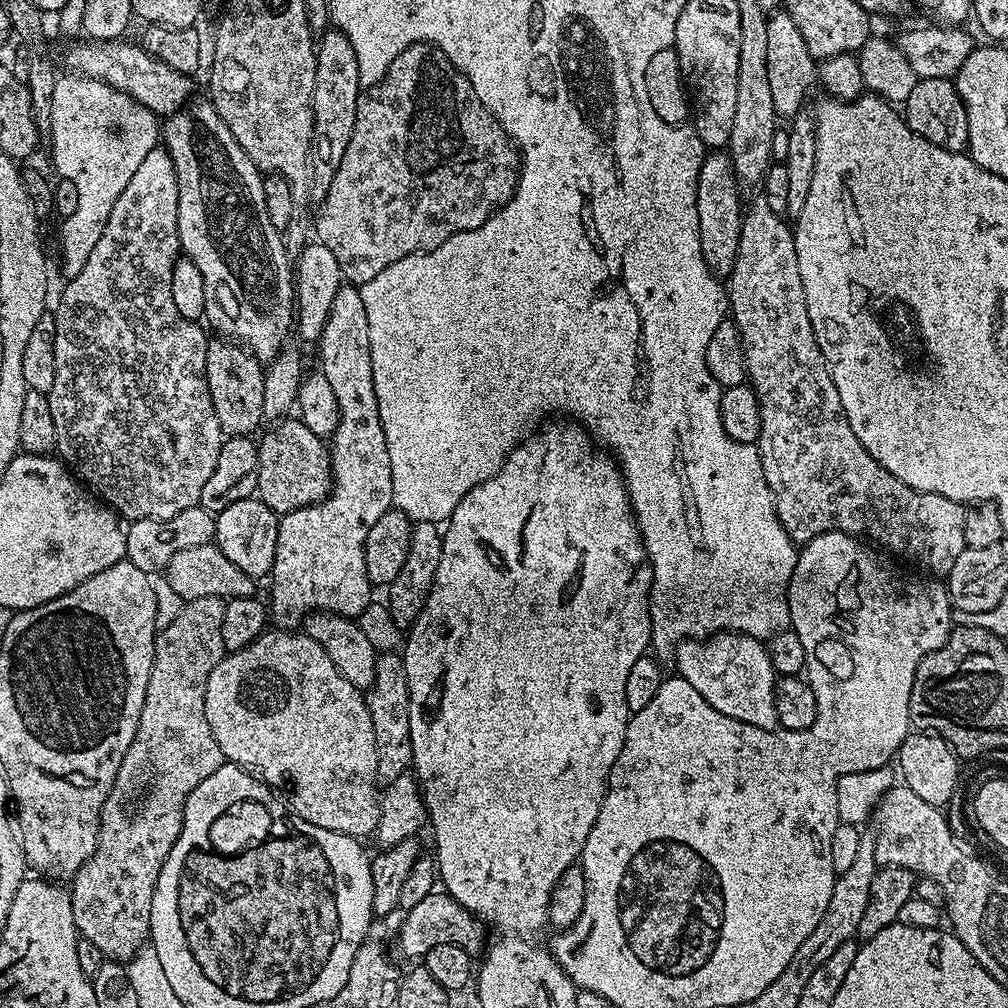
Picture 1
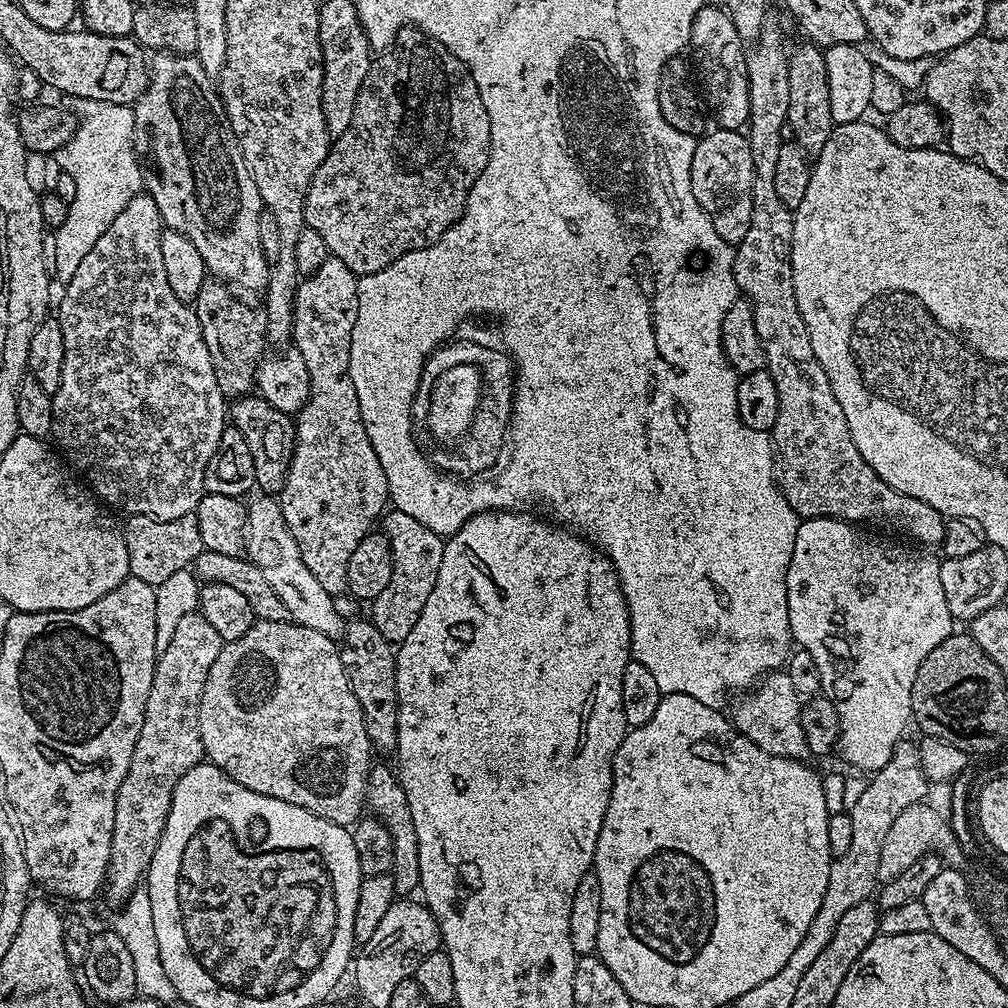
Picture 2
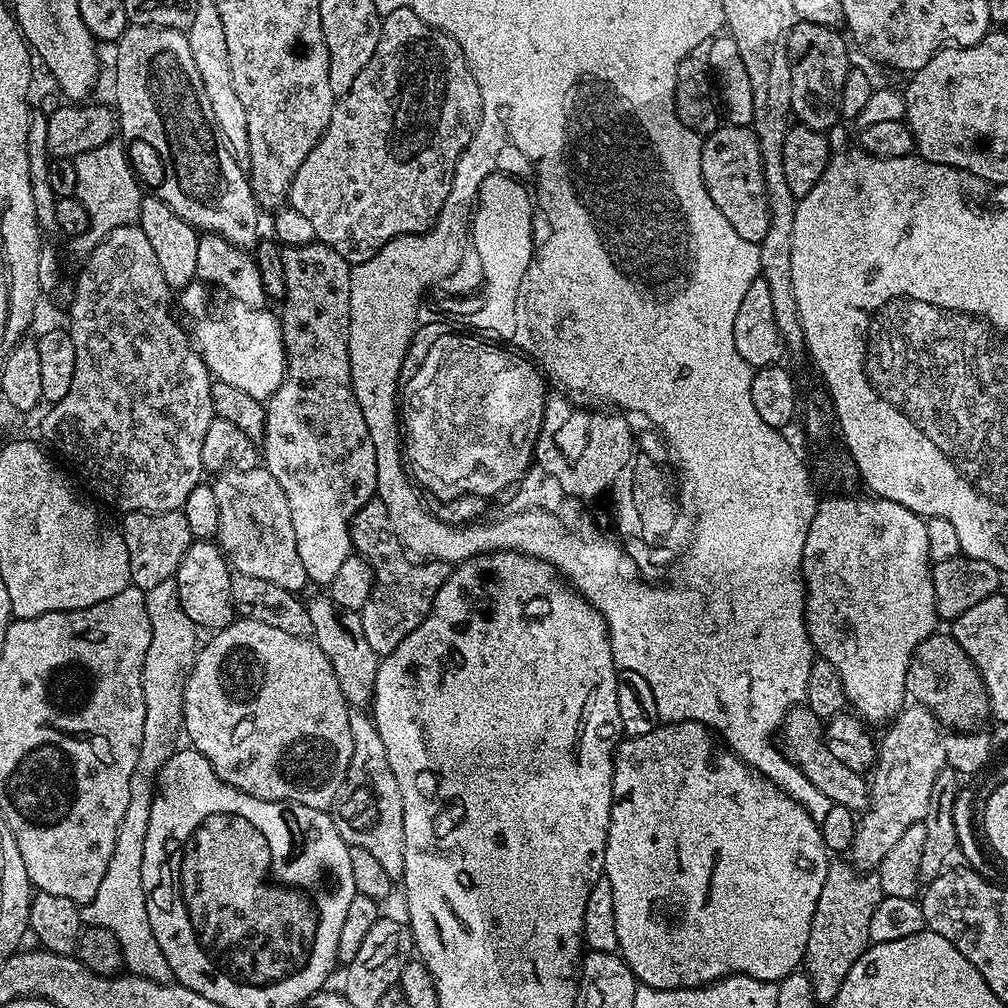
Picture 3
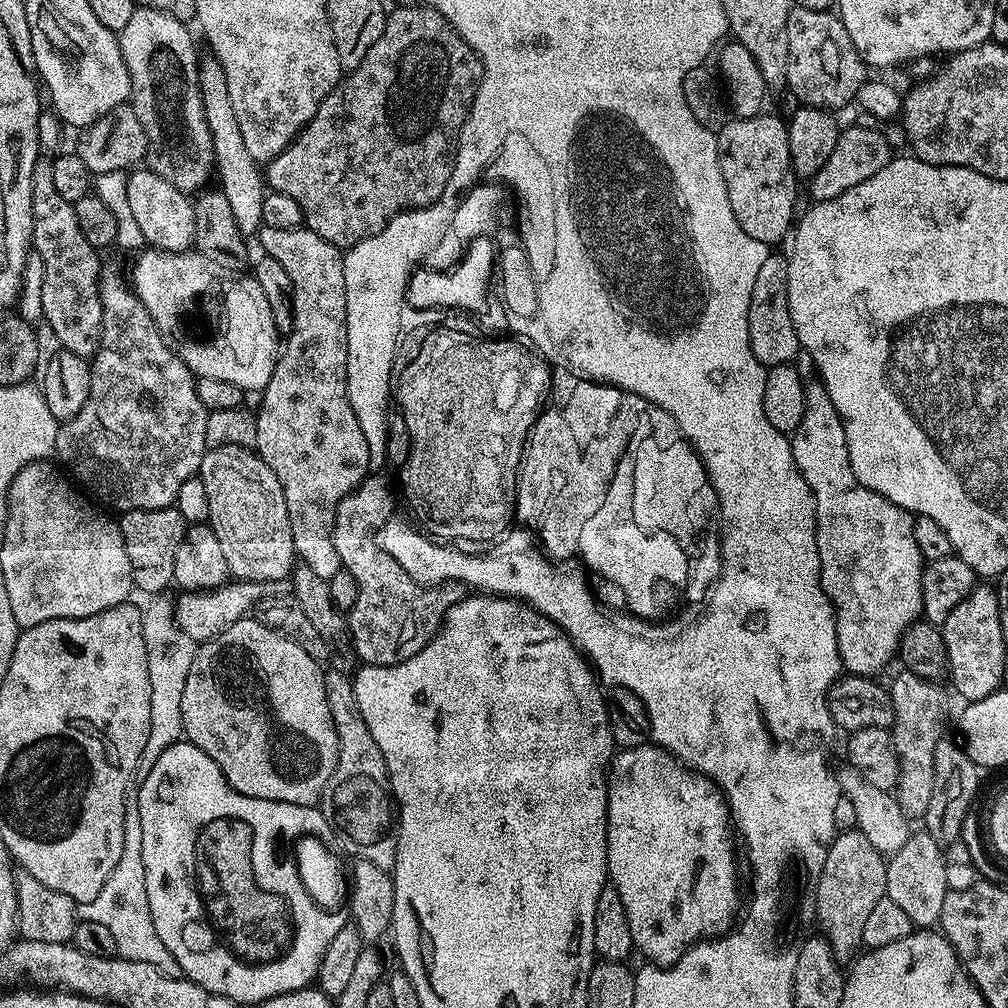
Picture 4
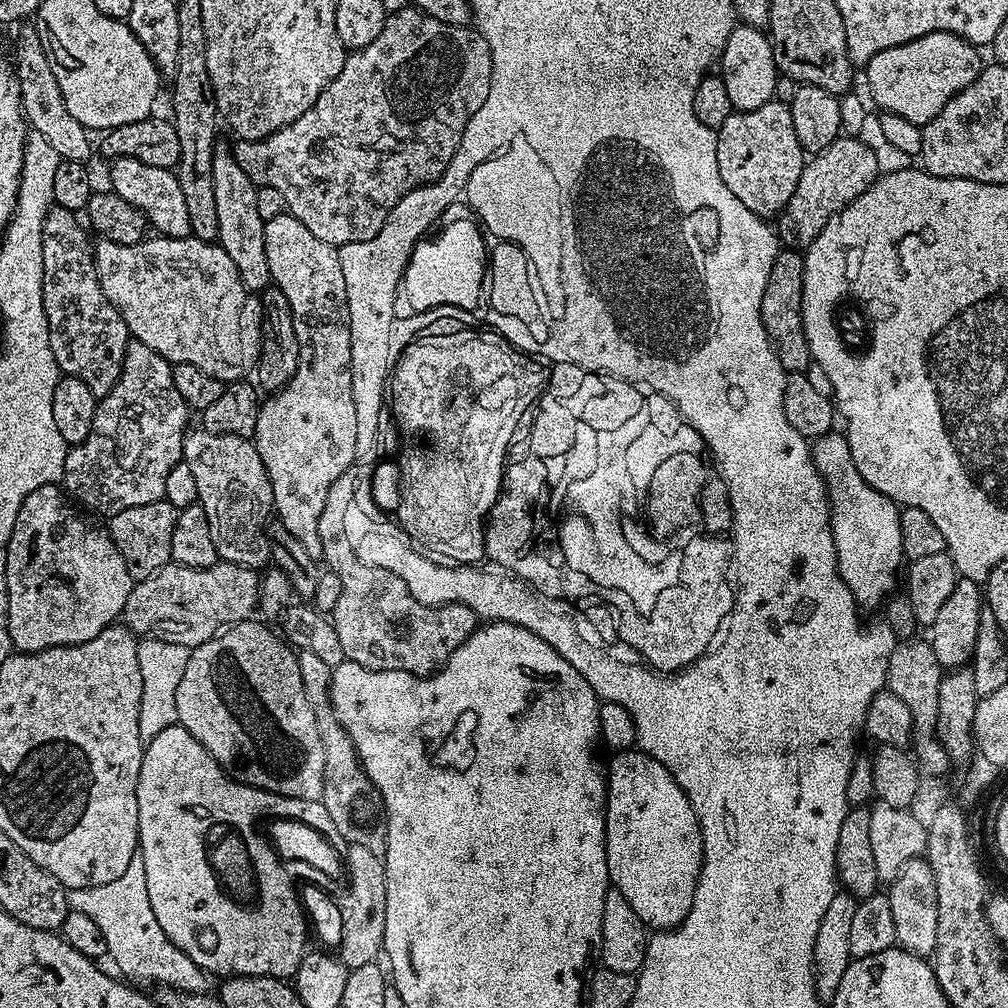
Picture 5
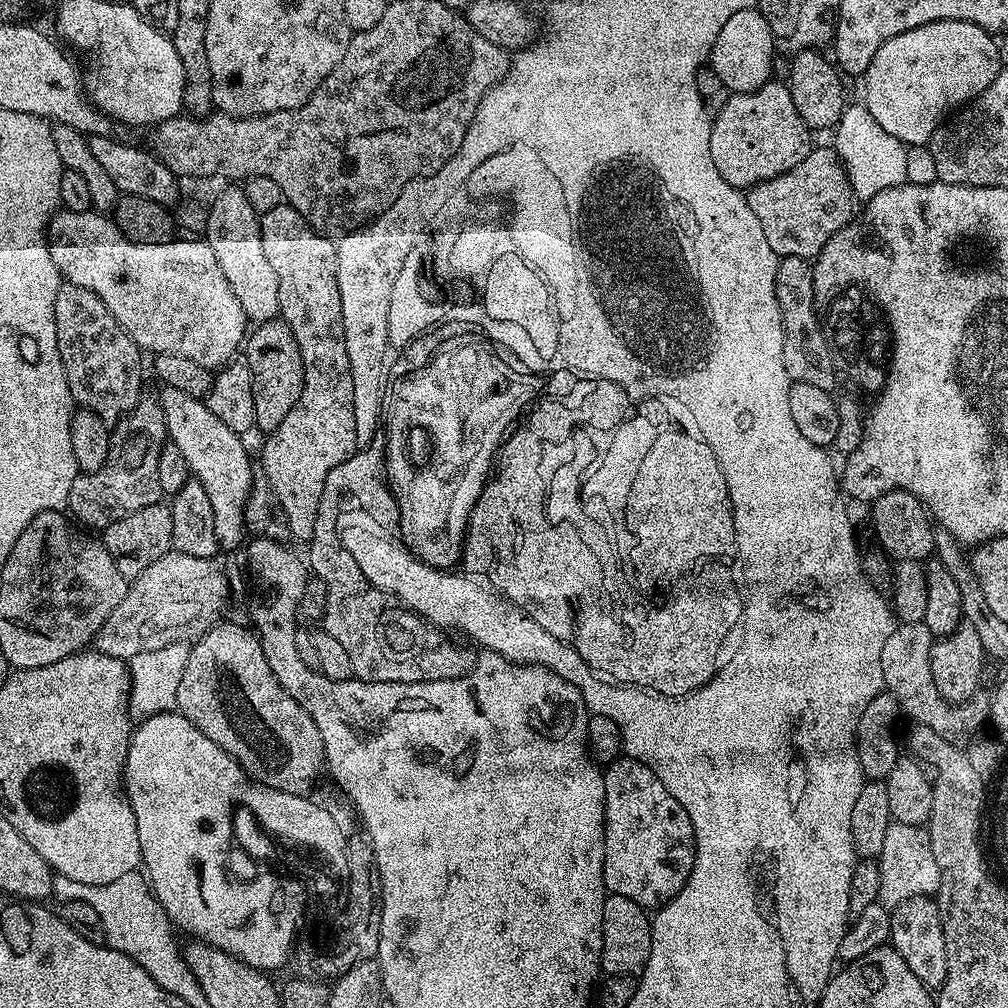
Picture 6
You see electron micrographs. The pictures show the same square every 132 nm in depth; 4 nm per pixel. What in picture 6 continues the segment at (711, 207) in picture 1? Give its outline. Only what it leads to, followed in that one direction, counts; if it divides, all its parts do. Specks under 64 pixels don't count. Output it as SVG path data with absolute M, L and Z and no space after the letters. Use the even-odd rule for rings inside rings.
M771 79L753 92L737 92L712 121L710 130L710 158L718 166L718 174L737 190L747 190L770 178L794 170L814 147L813 133L802 122L802 114L790 98L787 83Z

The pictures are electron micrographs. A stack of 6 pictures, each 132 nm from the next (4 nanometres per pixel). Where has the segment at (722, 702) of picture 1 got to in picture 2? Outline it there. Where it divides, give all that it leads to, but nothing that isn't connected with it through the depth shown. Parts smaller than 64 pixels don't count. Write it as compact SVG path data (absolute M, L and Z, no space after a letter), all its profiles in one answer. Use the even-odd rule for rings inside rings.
M777 670L763 677L751 691L740 698L736 709L730 712L730 719L742 735L754 742L754 746L766 750L766 754L787 760L809 759L806 734L802 734L800 721L802 697L794 690L794 682L790 682L787 671Z

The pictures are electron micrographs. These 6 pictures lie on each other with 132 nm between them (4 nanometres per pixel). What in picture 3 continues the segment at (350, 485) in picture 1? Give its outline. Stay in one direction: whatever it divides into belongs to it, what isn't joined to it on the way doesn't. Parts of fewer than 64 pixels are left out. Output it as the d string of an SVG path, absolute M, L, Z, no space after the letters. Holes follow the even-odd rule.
M313 242L306 246L290 246L284 248L282 254L282 266L286 266L286 294L282 301L282 319L280 328L284 332L284 353L286 354L286 370L282 378L282 386L266 401L264 413L264 439L262 441L262 464L270 474L282 486L282 494L286 494L286 502L290 506L290 522L294 522L294 538L298 542L298 558L302 558L302 566L306 566L306 574L313 585L331 585L334 574L346 562L348 556L353 555L352 546L352 519L366 502L370 502L376 496L376 479L378 478L378 462L374 454L374 442L370 442L370 430L366 421L362 418L362 409L355 397L352 385L352 371L350 370L350 354L348 353L348 323L350 322L350 274L352 265L338 250L319 242Z

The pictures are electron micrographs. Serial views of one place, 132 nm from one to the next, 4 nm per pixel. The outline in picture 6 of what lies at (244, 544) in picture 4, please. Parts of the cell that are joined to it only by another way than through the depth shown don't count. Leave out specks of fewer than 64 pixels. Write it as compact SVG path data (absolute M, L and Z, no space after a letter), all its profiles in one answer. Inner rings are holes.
M163 386L159 389L158 399L164 411L164 421L168 427L168 440L186 458L189 473L200 481L202 490L210 498L214 509L214 534L216 543L221 549L236 548L243 545L244 507L252 493L254 477L254 460L248 457L244 449L241 433L230 430L226 422L221 422L215 414L210 414L207 403L198 398L190 398L183 390L174 390L174 386Z

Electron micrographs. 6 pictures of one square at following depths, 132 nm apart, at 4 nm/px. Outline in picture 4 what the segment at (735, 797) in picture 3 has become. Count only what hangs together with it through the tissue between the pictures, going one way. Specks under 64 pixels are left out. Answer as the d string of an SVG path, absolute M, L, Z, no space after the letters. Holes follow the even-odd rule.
M649 742L638 746L637 748L626 748L617 751L613 755L612 762L610 765L610 771L608 773L608 878L611 887L618 890L618 898L622 898L622 906L626 910L626 922L630 922L630 934L632 935L632 947L637 953L641 952L645 957L645 961L651 962L657 966L667 966L670 964L676 964L678 958L682 958L682 954L687 948L692 947L693 944L698 944L702 940L709 938L719 938L724 935L725 932L729 931L733 927L734 921L737 919L736 907L741 907L742 896L740 900L740 892L736 889L736 856L738 860L738 852L732 849L732 840L734 844L734 829L730 823L730 817L728 815L728 804L724 801L724 794L717 788L716 783L712 780L707 780L701 772L693 772L691 768L684 767L675 756L670 755L665 748L657 748L655 744Z

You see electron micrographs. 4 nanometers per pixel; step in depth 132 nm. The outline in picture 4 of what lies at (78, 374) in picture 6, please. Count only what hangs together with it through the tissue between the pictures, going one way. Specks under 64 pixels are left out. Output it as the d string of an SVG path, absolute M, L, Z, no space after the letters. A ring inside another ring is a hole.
M37 160L32 175L32 248L42 258L42 320L48 323L50 331L56 335L61 349L85 358L96 355L102 334L102 306L100 305L101 253L82 235L78 227L78 216L74 214L74 204L66 202L54 187L52 160Z

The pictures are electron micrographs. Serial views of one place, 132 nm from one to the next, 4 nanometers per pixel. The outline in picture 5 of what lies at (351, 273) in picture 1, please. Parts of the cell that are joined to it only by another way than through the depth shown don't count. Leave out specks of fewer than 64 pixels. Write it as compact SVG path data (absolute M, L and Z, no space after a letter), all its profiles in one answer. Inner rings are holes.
M415 6L400 8L393 16L391 13L385 19L382 34L378 34L378 38L374 38L374 42L370 42L370 46L355 49L351 54L345 55L344 65L338 78L334 78L334 82L330 82L330 86L326 86L326 90L322 90L318 102L314 102L314 106L310 110L306 110L306 114L302 114L302 118L298 118L298 122L290 122L290 126L261 140L237 139L234 155L238 164L242 166L242 170L246 170L246 174L251 178L253 184L274 186L274 190L279 190L282 193L282 198L286 198L288 212L294 218L298 218L302 222L302 226L306 226L306 230L310 230L310 234L314 234L314 238L322 238L322 242L337 246L350 242L366 242L370 238L374 238L378 234L378 230L382 230L390 210L407 192L412 192L424 184L433 184L438 178L442 178L450 158L454 158L454 154L462 142L466 122L470 122L474 110L478 110L478 106L482 106L486 102L486 94L490 94L491 77L490 46L486 46L486 42L480 37L479 32L468 26L459 28L450 26L446 22L438 22L438 18L427 16Z

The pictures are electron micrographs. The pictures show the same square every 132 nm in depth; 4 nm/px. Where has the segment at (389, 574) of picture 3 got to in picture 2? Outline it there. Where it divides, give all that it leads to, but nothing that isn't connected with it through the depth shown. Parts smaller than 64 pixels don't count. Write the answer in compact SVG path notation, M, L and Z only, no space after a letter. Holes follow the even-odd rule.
M395 510L385 511L382 517L382 531L390 542L394 574L390 574L386 590L382 590L382 594L378 594L378 598L371 601L370 619L378 634L382 634L382 638L386 638L394 646L399 646L406 634L414 630L414 622L418 622L418 614L422 614L422 606L426 606L430 590L434 590L438 566L442 566L445 537L434 534L434 530L422 526L422 522L410 518L410 514Z

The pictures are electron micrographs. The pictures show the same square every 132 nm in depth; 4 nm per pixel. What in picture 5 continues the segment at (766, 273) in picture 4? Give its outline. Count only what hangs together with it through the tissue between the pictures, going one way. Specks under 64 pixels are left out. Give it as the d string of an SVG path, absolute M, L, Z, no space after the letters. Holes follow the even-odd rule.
M796 250L777 251L774 266L770 266L770 278L766 278L766 290L762 290L760 317L768 335L768 341L778 354L785 373L807 373L812 364L812 355L806 342L802 326L802 278L804 277L804 258Z

